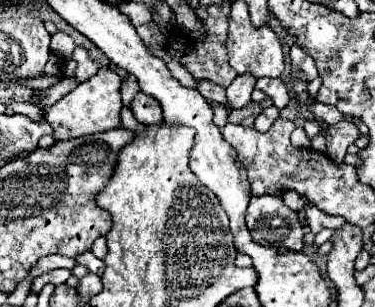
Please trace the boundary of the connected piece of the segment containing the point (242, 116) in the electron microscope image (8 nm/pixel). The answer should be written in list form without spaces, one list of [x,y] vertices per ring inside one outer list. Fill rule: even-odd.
[[[265,99],[261,105],[249,103],[245,109],[231,111],[231,113],[229,113],[229,123],[237,123],[237,125],[243,125],[243,127],[251,127],[253,121],[255,121],[255,117],[257,117],[265,107],[269,107],[269,105],[273,105],[271,99]]]

